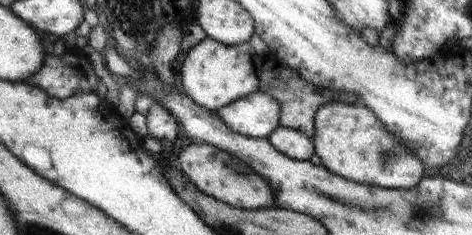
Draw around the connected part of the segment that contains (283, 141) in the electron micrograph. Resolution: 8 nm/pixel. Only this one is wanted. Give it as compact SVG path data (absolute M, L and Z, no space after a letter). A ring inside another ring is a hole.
M281 125L267 138L280 152L296 160L307 160L315 154L315 143L307 134L298 129L287 128Z

